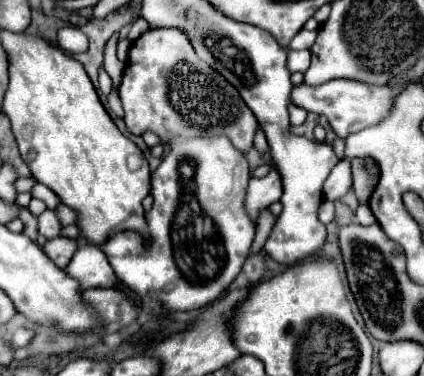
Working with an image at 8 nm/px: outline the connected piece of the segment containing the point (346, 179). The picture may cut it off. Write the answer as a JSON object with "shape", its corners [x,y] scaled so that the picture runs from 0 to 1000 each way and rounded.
{"shape":[[[811,420],[802,426],[778,468],[764,484],[764,527],[769,532],[802,532],[821,505],[830,505],[830,452],[825,452],[830,426]]]}

